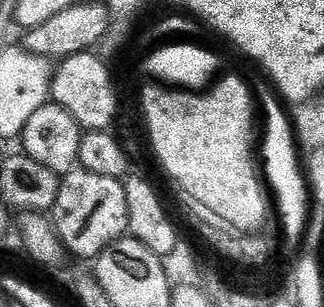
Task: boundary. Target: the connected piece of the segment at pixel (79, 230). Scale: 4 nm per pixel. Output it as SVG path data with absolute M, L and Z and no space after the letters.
M86 169L70 171L69 174L62 176L59 184L57 201L53 208L53 222L63 241L64 248L70 254L72 251L73 254L80 255L83 259L94 260L114 239L124 238L125 232L128 230L127 198L123 183L114 175L102 175Z

